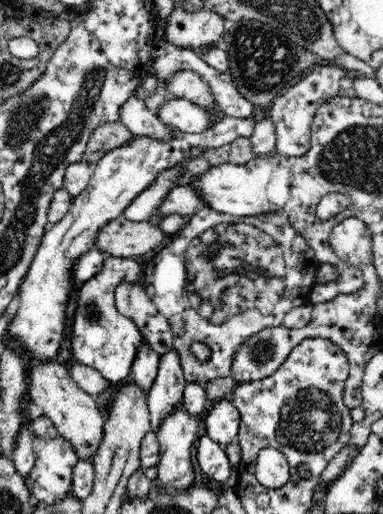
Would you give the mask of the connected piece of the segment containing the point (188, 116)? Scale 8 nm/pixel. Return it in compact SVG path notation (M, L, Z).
M181 98L165 101L157 116L170 128L190 134L200 134L212 130L213 116L201 106Z

